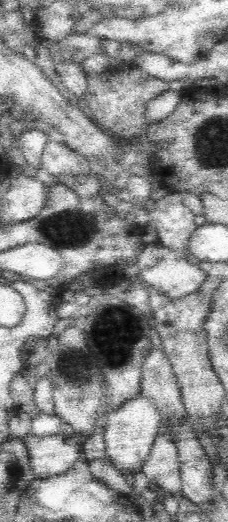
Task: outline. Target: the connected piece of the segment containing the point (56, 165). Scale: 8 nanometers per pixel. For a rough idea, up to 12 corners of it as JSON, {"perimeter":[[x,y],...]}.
{"perimeter":[[59,139],[45,143],[41,169],[51,177],[91,175],[91,161]]}

